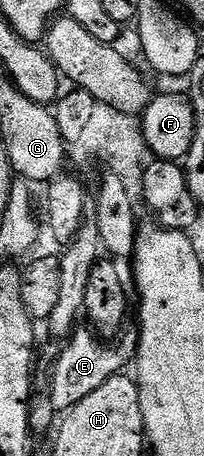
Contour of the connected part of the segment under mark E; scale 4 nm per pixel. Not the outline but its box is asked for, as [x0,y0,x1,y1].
[29,329,137,435]

